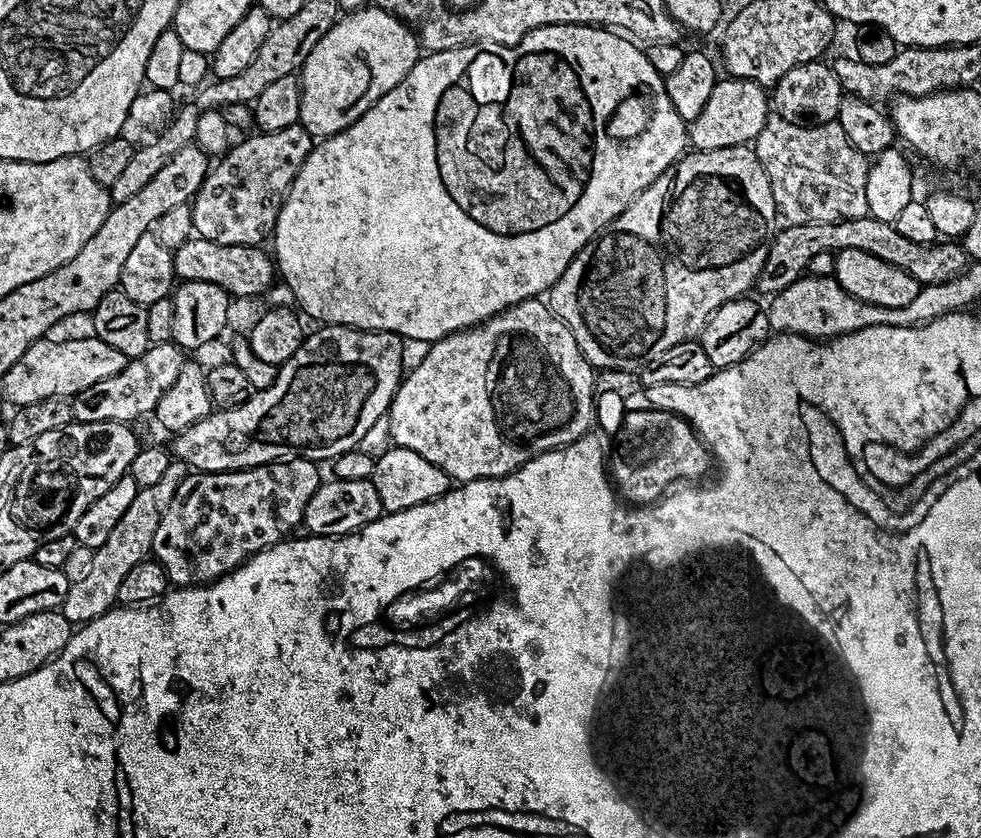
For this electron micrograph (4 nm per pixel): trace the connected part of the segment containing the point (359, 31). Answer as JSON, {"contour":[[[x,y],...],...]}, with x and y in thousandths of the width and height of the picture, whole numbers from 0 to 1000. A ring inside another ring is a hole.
{"contour":[[[374,7],[348,18],[305,81],[308,112],[305,147],[320,165],[353,156],[389,112],[402,107],[418,88],[429,66],[424,39],[393,12]]]}

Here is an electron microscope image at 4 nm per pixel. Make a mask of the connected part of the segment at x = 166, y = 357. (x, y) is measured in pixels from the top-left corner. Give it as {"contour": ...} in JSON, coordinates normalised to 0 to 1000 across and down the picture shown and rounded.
{"contour":[[[177,409],[156,411],[143,425],[136,425],[130,434],[116,451],[107,451],[105,456],[96,456],[89,465],[72,474],[73,500],[77,504],[136,504],[142,496],[158,493],[161,475],[181,451],[181,442],[190,433],[186,416]]]}

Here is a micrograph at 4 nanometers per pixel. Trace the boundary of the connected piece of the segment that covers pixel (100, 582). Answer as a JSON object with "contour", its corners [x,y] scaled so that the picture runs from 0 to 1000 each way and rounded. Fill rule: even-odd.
{"contour":[[[176,548],[175,554],[169,556],[169,562],[166,563],[162,575],[157,575],[157,580],[149,580],[140,586],[137,599],[133,599],[128,613],[120,618],[120,628],[116,628],[112,642],[108,642],[104,652],[97,654],[96,671],[92,680],[81,695],[69,698],[67,718],[63,718],[59,728],[74,747],[91,745],[96,737],[119,724],[121,697],[128,691],[128,684],[131,680],[141,675],[141,671],[152,667],[157,637],[161,634],[161,623],[165,623],[165,613],[169,613],[169,604],[173,604],[181,580],[188,574],[188,569],[193,567],[193,563],[191,554]]]}

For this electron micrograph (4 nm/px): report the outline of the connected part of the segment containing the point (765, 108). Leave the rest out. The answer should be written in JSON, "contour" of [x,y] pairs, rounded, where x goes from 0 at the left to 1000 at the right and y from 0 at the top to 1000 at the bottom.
{"contour":[[[731,94],[724,122],[720,122],[716,136],[700,149],[702,173],[710,181],[736,179],[753,172],[766,173],[777,150],[781,150],[784,137],[785,115],[780,101],[768,95]]]}

